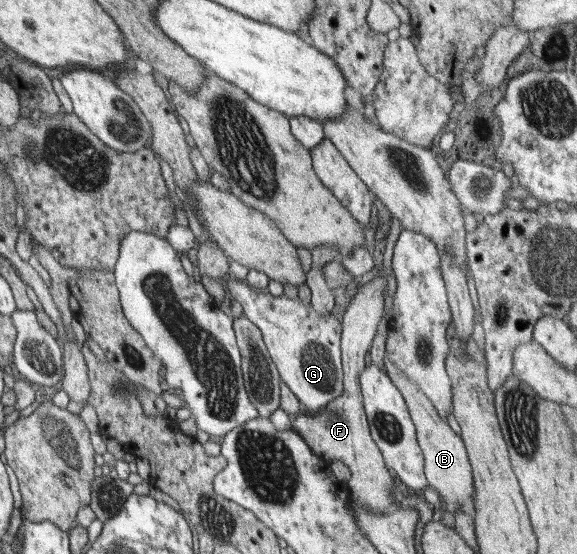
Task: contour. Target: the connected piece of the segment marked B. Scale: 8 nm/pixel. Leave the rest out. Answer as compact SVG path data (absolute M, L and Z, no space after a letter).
M387 357L384 365L388 377L400 390L406 400L410 417L416 428L416 437L424 454L424 473L428 480L428 486L437 490L446 512L452 514L456 507L472 511L474 506L474 488L472 479L472 467L461 436L451 429L447 421L442 419L435 405L429 397L404 372L396 367L396 364Z

